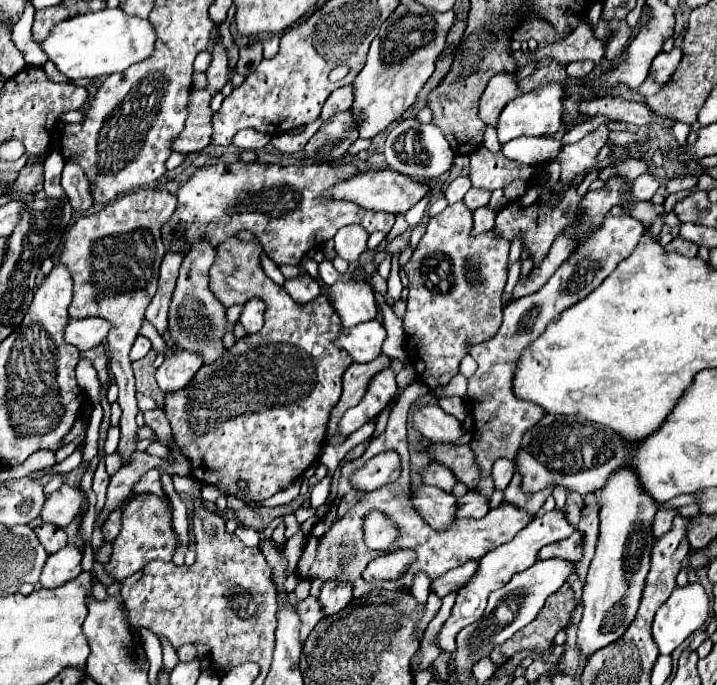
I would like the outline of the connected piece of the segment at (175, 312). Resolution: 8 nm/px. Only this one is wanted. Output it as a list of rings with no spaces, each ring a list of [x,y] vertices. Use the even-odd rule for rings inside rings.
[[[198,244],[198,248],[194,248],[194,252],[190,252],[190,256],[184,258],[182,268],[180,268],[180,276],[178,276],[178,284],[172,296],[172,304],[170,304],[170,314],[168,314],[168,330],[176,340],[176,348],[192,348],[192,352],[202,352],[204,362],[214,362],[218,356],[222,356],[226,352],[224,344],[222,344],[222,332],[226,332],[226,308],[218,302],[218,298],[210,292],[208,288],[208,276],[206,272],[210,270],[210,264],[214,262],[214,248],[210,244]]]

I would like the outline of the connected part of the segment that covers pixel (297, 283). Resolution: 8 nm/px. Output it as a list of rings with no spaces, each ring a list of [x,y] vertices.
[[[308,274],[286,280],[284,282],[284,290],[292,296],[292,300],[296,304],[308,304],[322,292],[320,286],[316,284],[316,280],[312,280]]]

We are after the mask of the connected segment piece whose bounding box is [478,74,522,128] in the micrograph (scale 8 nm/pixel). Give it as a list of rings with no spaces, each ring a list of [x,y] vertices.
[[[506,74],[506,76],[494,76],[494,80],[490,80],[490,84],[486,86],[482,98],[480,98],[480,108],[478,108],[478,118],[486,124],[486,126],[498,126],[498,116],[502,112],[502,108],[514,100],[520,92],[518,82],[514,78],[514,74]]]

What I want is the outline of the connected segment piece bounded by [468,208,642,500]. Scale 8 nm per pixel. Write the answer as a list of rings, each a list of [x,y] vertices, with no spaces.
[[[626,208],[618,218],[606,216],[602,228],[594,232],[586,242],[582,242],[576,248],[574,256],[570,256],[538,292],[504,306],[504,322],[494,338],[482,344],[474,344],[470,348],[470,356],[478,362],[478,370],[468,380],[468,400],[472,404],[476,422],[470,448],[474,452],[474,460],[480,470],[480,480],[474,486],[474,490],[482,494],[486,500],[490,500],[494,492],[492,464],[498,458],[512,460],[514,452],[518,452],[518,442],[522,440],[526,428],[532,428],[546,414],[542,412],[542,408],[518,400],[512,392],[514,364],[520,352],[526,346],[530,346],[530,342],[534,342],[550,324],[550,320],[554,320],[562,310],[584,300],[594,288],[598,288],[602,280],[606,280],[606,276],[618,266],[618,262],[630,256],[640,236],[642,236],[640,220],[632,218]]]

